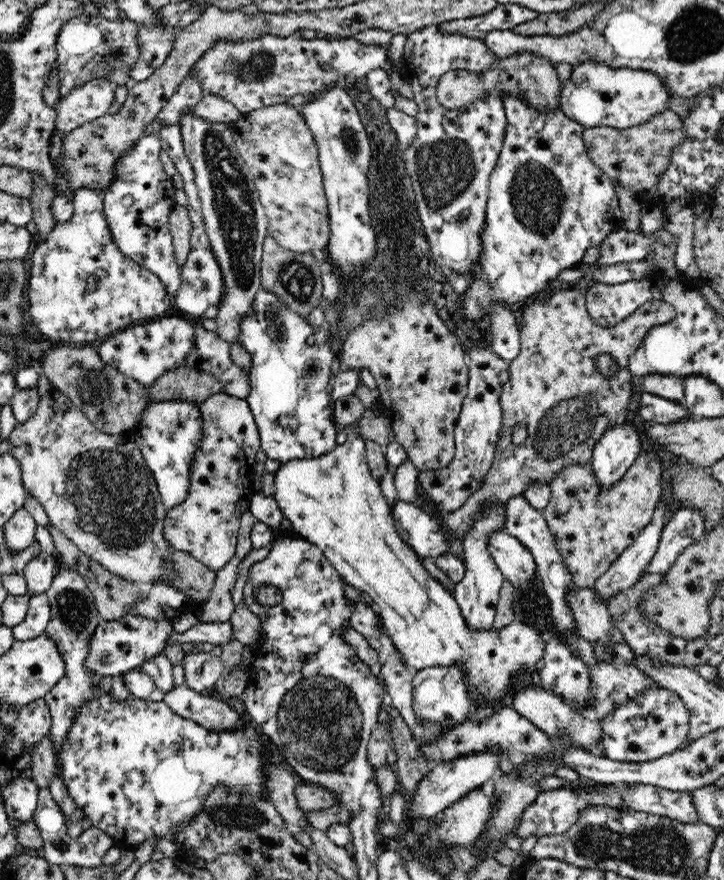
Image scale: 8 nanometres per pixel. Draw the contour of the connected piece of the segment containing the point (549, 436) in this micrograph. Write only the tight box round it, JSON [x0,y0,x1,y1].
[439,288,676,548]

